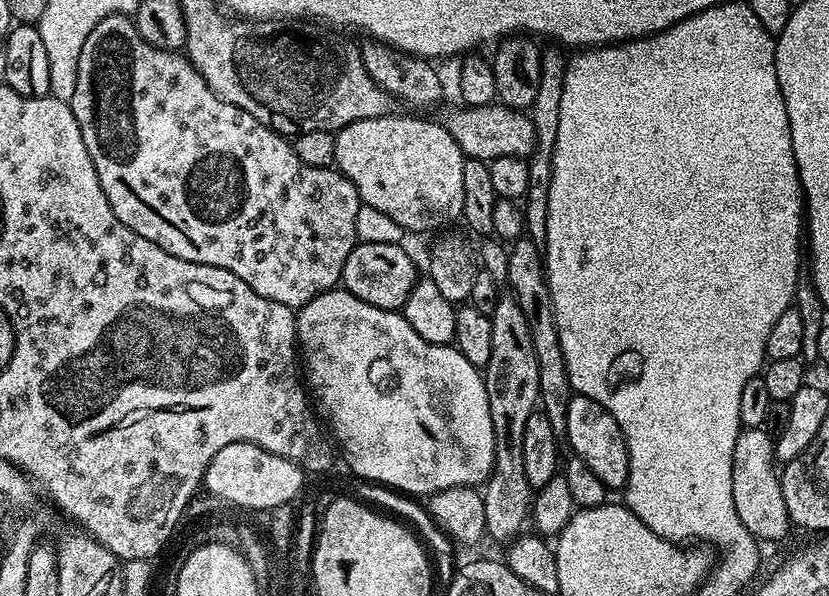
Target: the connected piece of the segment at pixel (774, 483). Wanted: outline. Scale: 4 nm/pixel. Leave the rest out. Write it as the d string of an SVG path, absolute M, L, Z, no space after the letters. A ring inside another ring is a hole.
M767 427L744 428L738 434L734 442L734 454L732 455L732 493L734 494L734 510L738 510L738 518L742 518L742 526L757 541L780 540L790 529L788 511L786 510L786 498L782 498L782 486L780 485L780 472L776 459L776 445L773 433L768 433Z

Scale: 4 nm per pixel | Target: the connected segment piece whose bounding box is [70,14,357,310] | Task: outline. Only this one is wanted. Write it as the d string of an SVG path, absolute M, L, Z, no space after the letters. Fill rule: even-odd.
M127 15L102 18L102 22L98 22L98 26L94 26L94 30L90 30L90 38L86 38L86 43L82 45L82 54L78 58L78 78L70 103L74 110L74 118L78 118L78 126L82 130L82 142L86 142L86 150L90 150L94 170L98 170L98 182L102 186L114 214L123 224L130 226L130 230L134 230L134 234L162 246L162 250L174 254L174 258L230 270L230 274L242 278L242 282L246 282L246 286L250 286L250 290L262 294L262 298L282 302L282 306L293 310L300 309L318 294L337 287L334 283L334 276L330 276L330 274L334 274L338 270L338 266L344 266L342 258L347 258L355 248L353 236L357 232L357 214L352 214L348 220L344 220L344 216L338 212L338 206L326 204L328 200L324 200L324 194L322 196L310 194L310 190L316 186L306 186L308 180L304 180L304 184L302 184L302 180L296 182L296 180L284 180L284 178L274 178L274 176L264 178L264 180L268 180L268 185L260 184L262 194L260 198L258 196L254 198L254 206L256 206L254 212L276 212L276 216L272 216L272 224L276 224L276 220L280 220L280 228L284 228L284 232L288 232L288 236L292 236L292 244L296 244L296 240L300 240L300 244L308 244L312 248L304 248L304 250L300 248L300 250L296 250L294 256L286 256L280 252L278 260L276 260L276 250L270 250L270 252L260 254L260 258L256 260L256 254L262 250L258 250L258 244L252 240L252 224L260 224L260 220L264 220L264 228L268 228L268 216L254 216L254 212L244 212L244 204L248 204L248 200L244 200L244 164L264 164L264 160L268 160L268 164L272 164L272 136L268 136L268 127L262 122L258 122L258 118L254 118L254 114L250 114L245 108L240 108L236 104L226 102L221 96L216 96L212 87L204 81L204 75L188 61L187 55L181 54L179 51L167 52L150 46L150 42L146 42L138 34L135 23ZM244 216L254 216L254 218L252 218L252 222L244 224ZM327 240L330 242L340 240L340 256L332 256L332 264L324 264L324 260L316 260L316 256L322 255L318 252L328 252Z

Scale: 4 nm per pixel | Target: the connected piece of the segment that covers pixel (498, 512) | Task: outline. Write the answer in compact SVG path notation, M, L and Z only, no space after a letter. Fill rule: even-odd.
M501 295L492 317L492 352L490 362L482 369L486 386L486 402L490 402L490 422L494 425L494 466L482 485L486 510L487 539L497 540L501 546L521 535L520 528L530 520L534 489L526 478L526 466L522 466L522 438L526 434L526 422L537 411L540 399L538 386L538 354L534 354L534 338L530 338L530 322L522 314L515 296Z

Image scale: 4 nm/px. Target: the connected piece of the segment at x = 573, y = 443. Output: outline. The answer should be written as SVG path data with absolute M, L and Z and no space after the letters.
M579 394L573 395L570 406L566 410L566 443L572 447L571 455L575 459L586 462L595 476L609 488L609 490L623 489L628 482L628 447L626 438L614 422L614 414L606 410L606 406L598 406L594 398L586 398Z

